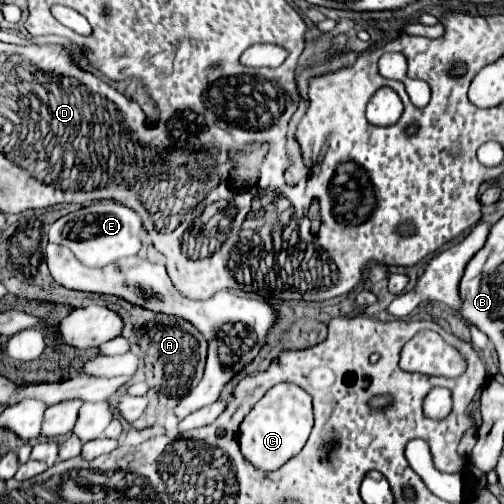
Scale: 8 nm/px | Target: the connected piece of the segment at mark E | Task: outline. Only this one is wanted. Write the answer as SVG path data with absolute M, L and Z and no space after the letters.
M102 202L94 206L86 206L72 214L62 216L50 228L50 242L62 244L74 252L74 256L86 266L106 266L112 260L136 256L142 248L142 234L144 226L138 214L122 204L116 202Z

